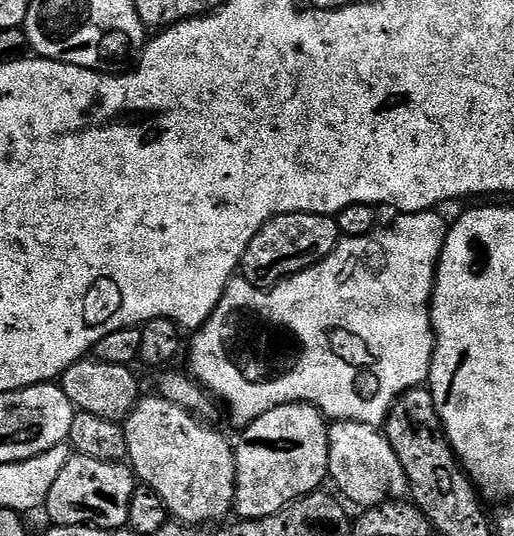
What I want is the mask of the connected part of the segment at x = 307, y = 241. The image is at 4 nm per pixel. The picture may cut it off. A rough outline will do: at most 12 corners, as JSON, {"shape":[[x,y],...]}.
{"shape":[[274,216],[242,252],[241,279],[273,286],[338,245],[334,216]]}

